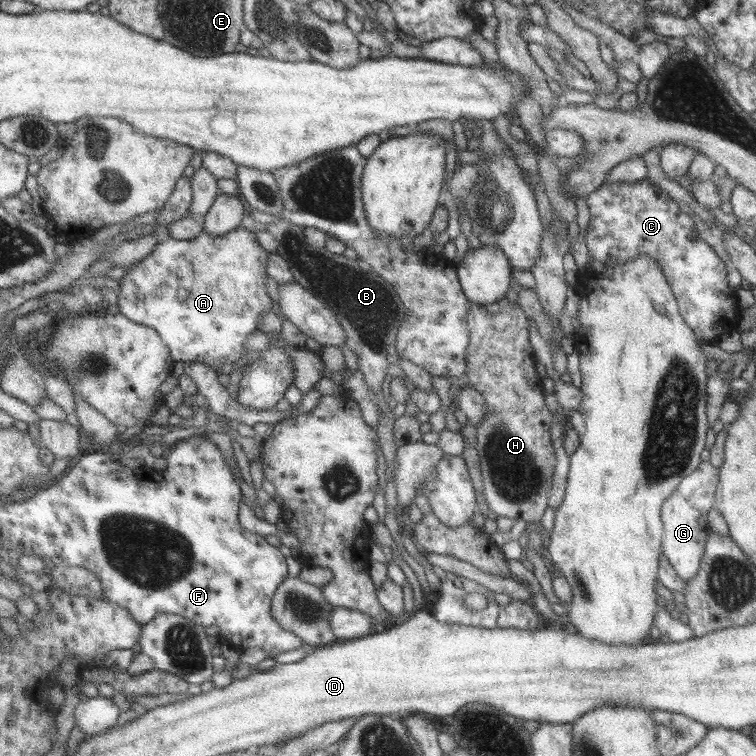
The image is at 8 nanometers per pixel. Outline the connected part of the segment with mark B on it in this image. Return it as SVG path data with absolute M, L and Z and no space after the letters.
M280 216L278 221L267 226L267 230L277 240L279 254L291 265L295 280L317 297L321 297L322 302L337 316L349 334L347 345L357 356L358 370L362 372L370 394L375 393L375 396L372 396L372 402L378 408L377 430L379 444L387 465L386 474L389 478L396 478L398 447L395 442L395 421L397 417L394 417L392 413L393 408L388 406L385 391L389 380L387 346L395 345L406 316L406 308L402 304L398 290L375 271L363 270L359 266L359 258L353 260L342 254L328 251L326 248L317 249L310 245L305 226L293 224Z

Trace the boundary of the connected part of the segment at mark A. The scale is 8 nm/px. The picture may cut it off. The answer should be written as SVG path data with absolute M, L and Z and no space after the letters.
M243 227L238 230L233 230L233 233L226 236L216 236L203 232L194 240L185 241L171 238L159 243L157 248L155 248L155 251L149 254L148 258L145 258L145 260L129 267L127 274L119 280L117 305L120 309L120 313L127 316L127 318L158 330L159 334L164 338L164 341L169 345L171 354L175 361L183 363L191 361L202 362L219 370L224 364L239 362L247 352L250 352L249 348L247 348L247 338L249 338L255 330L259 330L261 322L260 317L265 312L273 312L273 310L277 309L275 302L272 300L272 295L269 294L267 286L267 279L269 279L268 268L270 256L271 253L261 246L257 233L249 232L249 230L245 230Z

